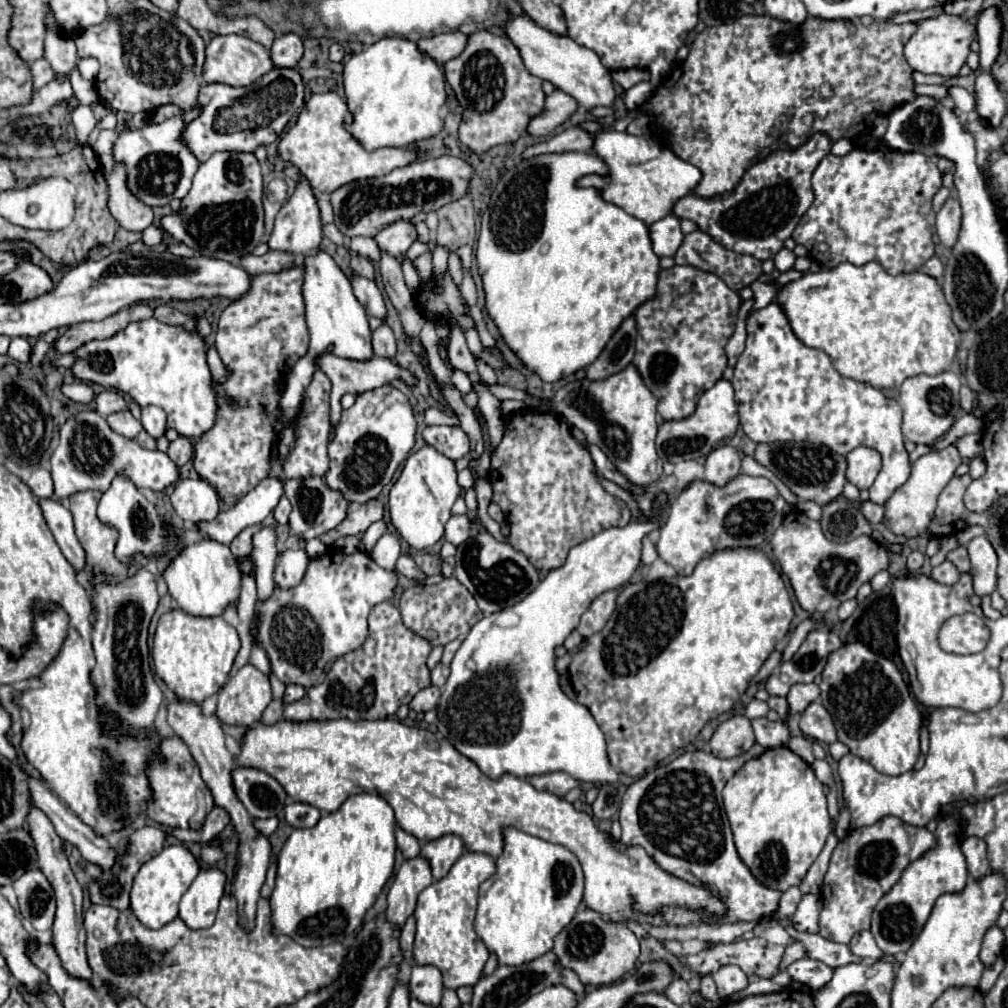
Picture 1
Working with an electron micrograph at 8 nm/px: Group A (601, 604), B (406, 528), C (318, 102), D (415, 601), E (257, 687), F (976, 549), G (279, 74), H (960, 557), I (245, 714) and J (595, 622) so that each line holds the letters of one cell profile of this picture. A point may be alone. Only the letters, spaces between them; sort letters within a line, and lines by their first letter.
A J
B
C
D
E I
F
G
H

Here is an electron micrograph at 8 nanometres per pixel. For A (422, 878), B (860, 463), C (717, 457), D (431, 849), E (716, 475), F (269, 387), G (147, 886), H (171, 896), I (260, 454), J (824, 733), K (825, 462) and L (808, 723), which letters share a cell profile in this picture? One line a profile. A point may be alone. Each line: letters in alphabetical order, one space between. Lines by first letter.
A
B
C E
D
F I
G H
J L
K

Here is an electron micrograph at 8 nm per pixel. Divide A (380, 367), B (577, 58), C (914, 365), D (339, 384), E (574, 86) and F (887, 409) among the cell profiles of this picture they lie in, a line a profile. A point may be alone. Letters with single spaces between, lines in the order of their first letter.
A D
B E
C
F

